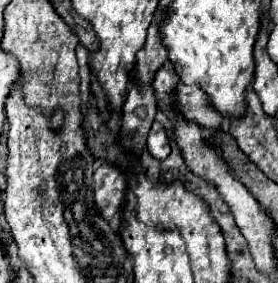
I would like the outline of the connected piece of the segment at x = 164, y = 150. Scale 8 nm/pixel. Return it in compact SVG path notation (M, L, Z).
M160 122L152 124L146 148L158 160L164 160L170 154L170 138L166 136L166 130L164 130L164 126Z

